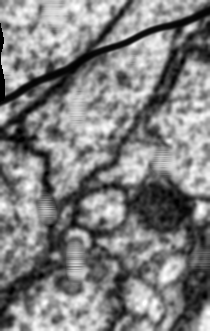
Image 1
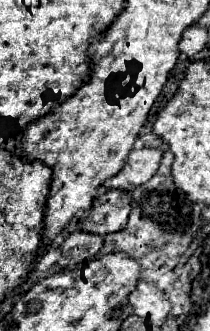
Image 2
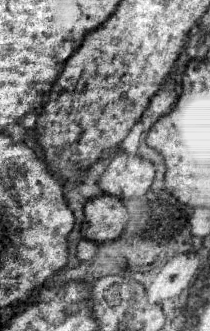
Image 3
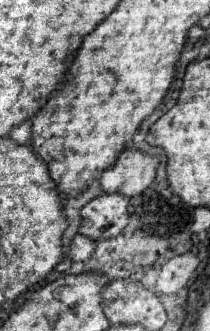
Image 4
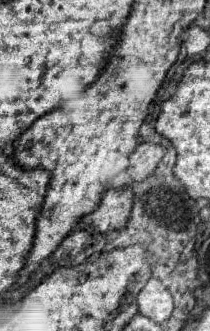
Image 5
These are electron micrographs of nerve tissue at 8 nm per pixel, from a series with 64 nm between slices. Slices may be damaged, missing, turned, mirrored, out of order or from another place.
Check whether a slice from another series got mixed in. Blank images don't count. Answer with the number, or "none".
none

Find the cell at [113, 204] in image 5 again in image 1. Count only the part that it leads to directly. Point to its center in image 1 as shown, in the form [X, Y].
[105, 209]

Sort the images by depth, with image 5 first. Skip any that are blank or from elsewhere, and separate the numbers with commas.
5, 2, 1, 4, 3

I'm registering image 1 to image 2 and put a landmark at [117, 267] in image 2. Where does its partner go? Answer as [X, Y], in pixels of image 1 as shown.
[115, 264]

